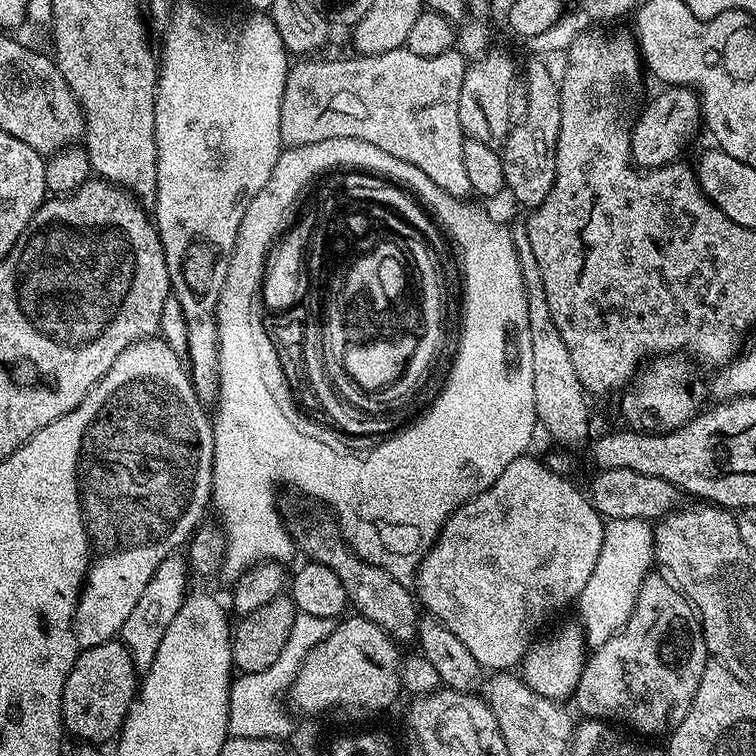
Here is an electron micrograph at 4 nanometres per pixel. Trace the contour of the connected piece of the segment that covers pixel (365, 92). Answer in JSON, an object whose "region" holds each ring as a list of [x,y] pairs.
{"region":[[[395,48],[386,54],[377,56],[353,55],[353,60],[316,60],[320,58],[304,58],[301,64],[293,63],[288,69],[286,86],[282,94],[282,110],[280,111],[280,138],[285,145],[297,148],[310,142],[322,142],[326,138],[358,138],[362,142],[370,142],[370,146],[378,146],[378,150],[386,150],[386,154],[394,154],[394,158],[402,158],[402,162],[410,162],[410,166],[418,166],[434,186],[442,186],[446,194],[467,197],[472,192],[470,177],[466,174],[466,165],[462,163],[462,146],[466,139],[460,119],[458,118],[458,98],[462,90],[462,78],[466,61],[458,51],[443,52],[434,58],[422,58],[418,54],[410,54],[408,49]]]}

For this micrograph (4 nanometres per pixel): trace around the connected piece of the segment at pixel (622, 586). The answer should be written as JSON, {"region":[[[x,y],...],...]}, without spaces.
{"region":[[[618,518],[608,520],[604,525],[602,550],[594,566],[594,574],[586,582],[578,601],[580,608],[579,623],[584,630],[584,638],[589,649],[596,649],[606,642],[630,618],[634,604],[638,602],[638,590],[642,582],[654,568],[656,537],[653,525],[638,518]]]}

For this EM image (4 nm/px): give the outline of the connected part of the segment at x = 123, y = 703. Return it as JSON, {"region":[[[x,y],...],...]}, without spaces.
{"region":[[[113,638],[93,648],[85,648],[74,662],[62,690],[62,714],[64,731],[69,737],[77,736],[77,741],[86,744],[104,746],[104,743],[115,741],[120,734],[126,714],[130,710],[138,691],[138,669],[128,648],[119,639]]]}

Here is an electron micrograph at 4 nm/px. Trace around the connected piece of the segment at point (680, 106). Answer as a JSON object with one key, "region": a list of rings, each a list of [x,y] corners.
{"region":[[[664,86],[661,92],[645,106],[631,129],[632,163],[641,170],[661,168],[667,164],[677,163],[684,152],[684,147],[702,128],[700,97],[691,88],[683,86]]]}

